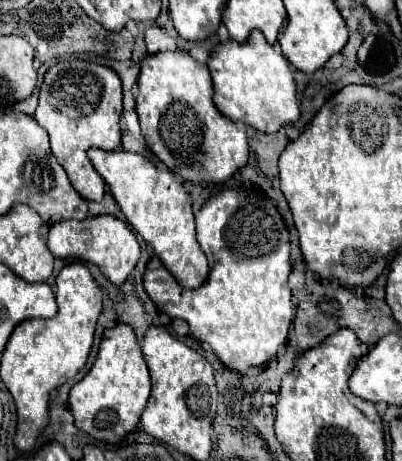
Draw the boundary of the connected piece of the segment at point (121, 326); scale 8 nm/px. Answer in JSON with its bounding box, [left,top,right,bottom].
[69,323,151,443]

